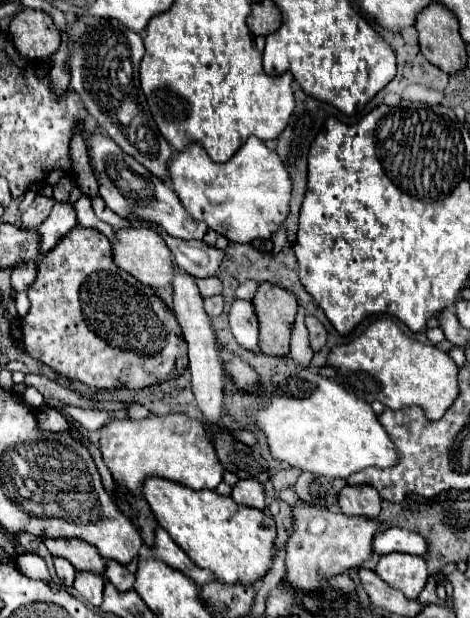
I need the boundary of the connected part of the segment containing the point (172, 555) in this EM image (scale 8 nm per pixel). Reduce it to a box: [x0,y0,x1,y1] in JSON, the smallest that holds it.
[152,528,214,586]

